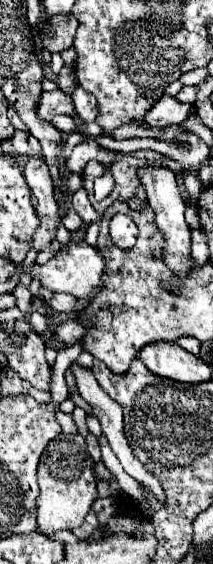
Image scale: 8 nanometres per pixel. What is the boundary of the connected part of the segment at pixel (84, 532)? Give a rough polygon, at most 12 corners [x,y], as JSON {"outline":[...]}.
{"outline":[[94,510],[88,512],[84,524],[72,530],[78,538],[90,538],[100,526]]}

